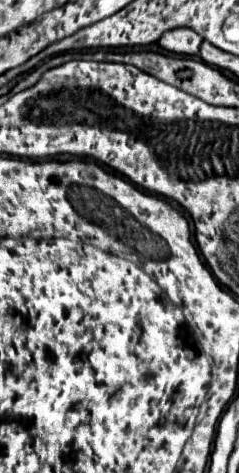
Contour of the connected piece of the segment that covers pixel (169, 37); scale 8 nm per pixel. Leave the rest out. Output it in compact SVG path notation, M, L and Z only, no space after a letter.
M173 28L173 30L165 30L165 34L161 36L159 44L171 52L177 54L187 54L187 56L195 56L199 54L199 44L201 44L201 36L195 34L195 30L189 28Z

